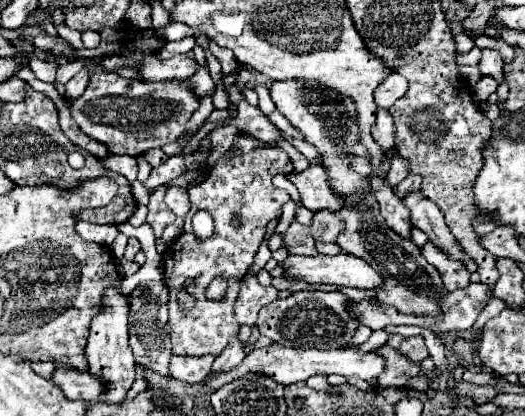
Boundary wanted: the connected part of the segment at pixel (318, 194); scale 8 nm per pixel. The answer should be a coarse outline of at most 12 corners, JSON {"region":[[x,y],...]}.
{"region":[[325,166],[289,174],[311,212],[339,210],[345,196],[333,192]]}

